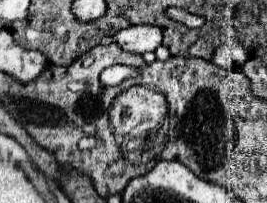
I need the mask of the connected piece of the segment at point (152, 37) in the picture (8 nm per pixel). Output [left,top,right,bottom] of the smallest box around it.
[114,25,162,55]

